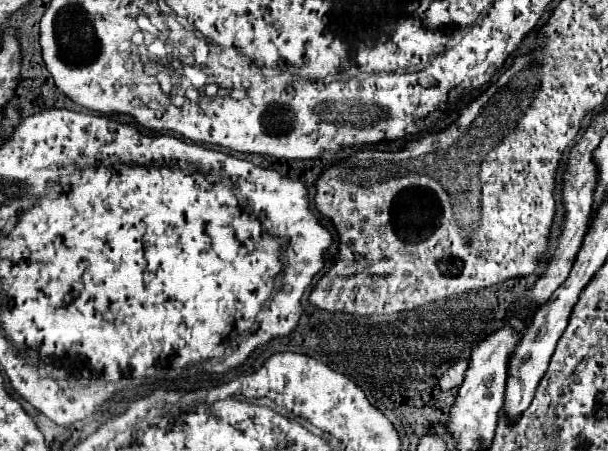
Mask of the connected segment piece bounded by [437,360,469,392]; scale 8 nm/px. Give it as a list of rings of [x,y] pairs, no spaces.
[[[461,360],[461,362],[453,364],[453,366],[439,378],[437,388],[439,388],[441,392],[447,392],[447,390],[451,390],[451,388],[457,388],[457,386],[463,382],[463,374],[465,374],[467,366],[469,366],[467,360]]]

